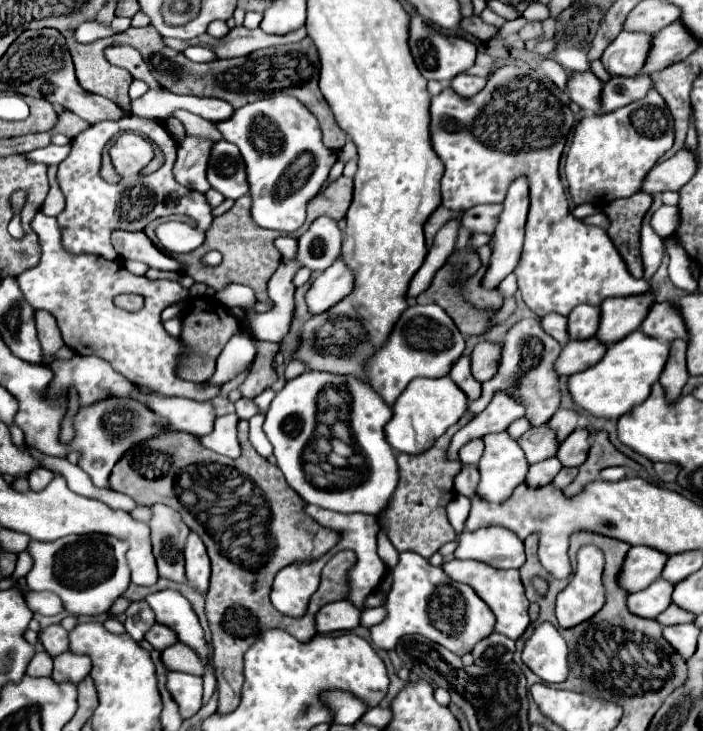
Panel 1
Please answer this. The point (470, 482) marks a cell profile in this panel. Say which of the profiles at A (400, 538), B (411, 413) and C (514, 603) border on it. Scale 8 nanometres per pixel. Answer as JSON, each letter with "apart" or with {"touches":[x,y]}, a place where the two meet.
{"A":{"touches":[453,479]},"B":"apart","C":"apart"}

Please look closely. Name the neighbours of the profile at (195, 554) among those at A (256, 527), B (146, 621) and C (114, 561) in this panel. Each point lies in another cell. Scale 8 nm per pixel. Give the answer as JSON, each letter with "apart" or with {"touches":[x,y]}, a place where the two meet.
{"A":{"touches":[207,556]},"B":"apart","C":"apart"}

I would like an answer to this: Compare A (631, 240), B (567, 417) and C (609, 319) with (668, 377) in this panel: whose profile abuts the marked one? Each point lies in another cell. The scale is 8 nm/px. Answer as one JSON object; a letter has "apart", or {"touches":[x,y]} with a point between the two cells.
{"A":"apart","B":"apart","C":"apart"}

